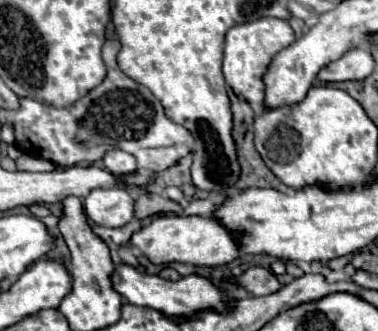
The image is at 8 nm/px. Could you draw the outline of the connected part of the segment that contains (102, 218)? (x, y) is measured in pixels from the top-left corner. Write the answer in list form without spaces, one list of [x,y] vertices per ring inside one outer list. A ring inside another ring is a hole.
[[[94,189],[84,199],[88,219],[104,227],[124,227],[134,217],[134,197],[126,189]]]

